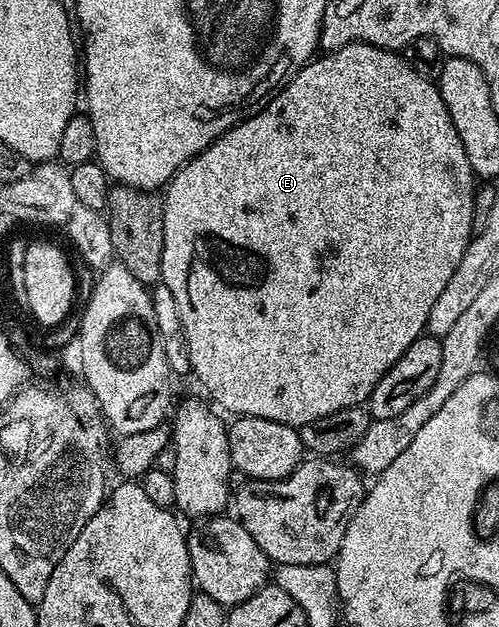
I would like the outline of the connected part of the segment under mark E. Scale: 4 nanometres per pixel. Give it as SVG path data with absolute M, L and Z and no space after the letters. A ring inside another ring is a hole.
M352 42L341 46L336 52L316 55L310 64L300 68L258 112L254 112L252 116L248 116L237 126L233 126L228 132L218 136L209 147L201 150L182 168L177 169L175 177L165 185L165 191L161 196L165 222L165 238L161 250L161 283L169 286L169 290L173 290L173 298L181 314L181 326L185 330L185 342L189 346L191 372L207 387L208 394L212 396L210 399L224 413L235 412L231 414L236 417L269 418L273 422L281 422L296 430L302 424L317 422L317 418L325 418L325 414L337 414L337 410L366 405L375 383L389 371L393 362L397 362L397 358L401 358L401 354L405 354L405 350L409 350L409 346L417 337L424 335L429 310L433 310L433 302L437 302L441 290L445 290L449 278L453 278L453 270L457 270L457 266L461 263L467 243L471 241L473 229L477 224L475 183L477 183L477 177L469 166L469 158L465 158L465 146L461 146L461 138L457 138L457 126L453 126L453 118L449 118L449 110L441 98L438 83L421 78L421 74L417 74L417 70L413 70L413 66L409 66L409 62L405 62L398 51L378 48L372 44Z

